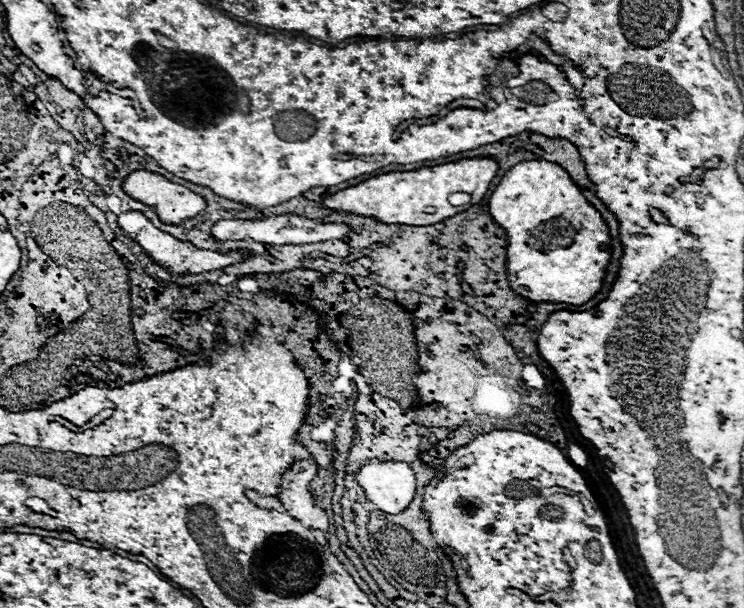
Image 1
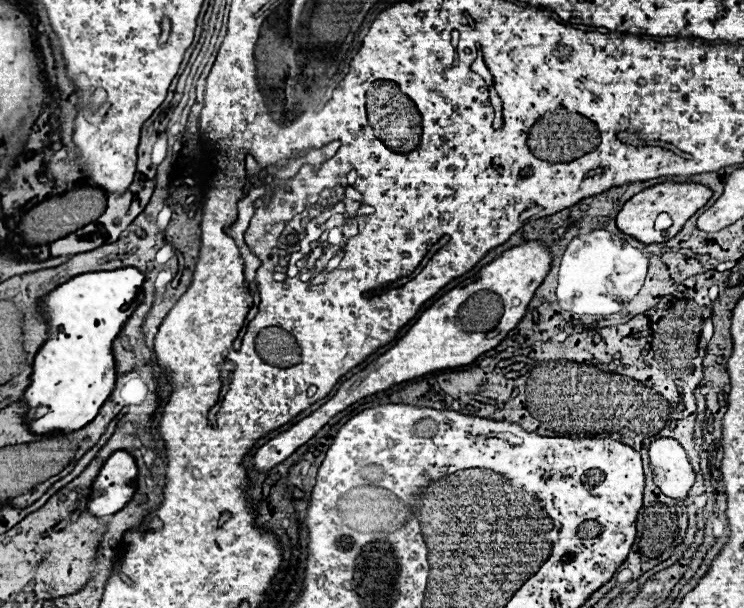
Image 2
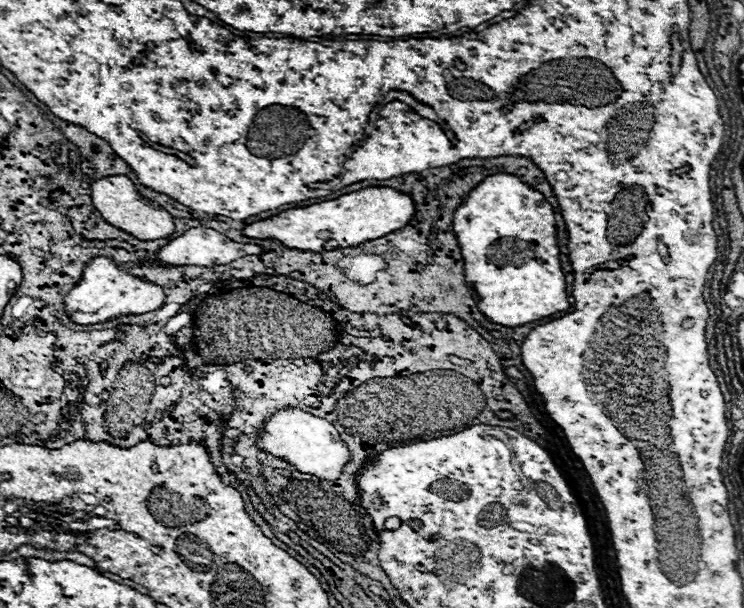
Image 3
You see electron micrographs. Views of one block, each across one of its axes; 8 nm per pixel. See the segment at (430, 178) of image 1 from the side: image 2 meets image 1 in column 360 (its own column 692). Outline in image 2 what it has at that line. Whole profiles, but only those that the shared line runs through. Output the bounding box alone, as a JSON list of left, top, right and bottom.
[616,182,712,244]

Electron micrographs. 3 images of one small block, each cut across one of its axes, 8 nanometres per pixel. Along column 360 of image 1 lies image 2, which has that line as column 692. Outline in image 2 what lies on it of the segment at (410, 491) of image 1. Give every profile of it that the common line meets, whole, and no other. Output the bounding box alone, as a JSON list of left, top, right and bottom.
[648,438,696,500]

